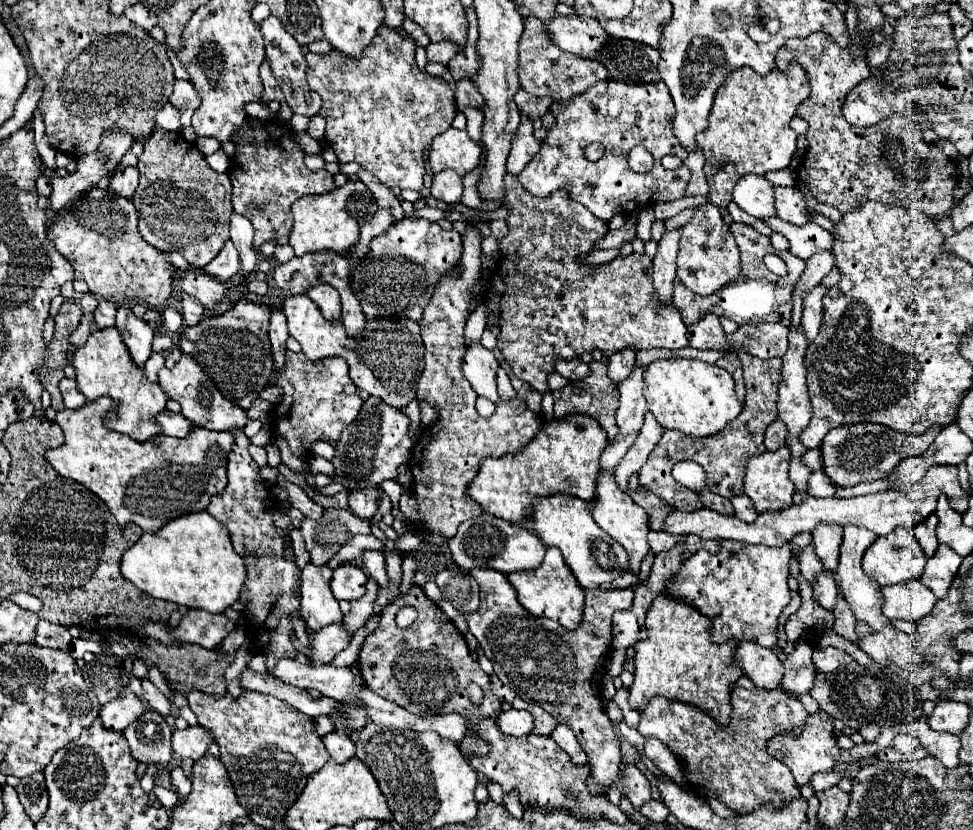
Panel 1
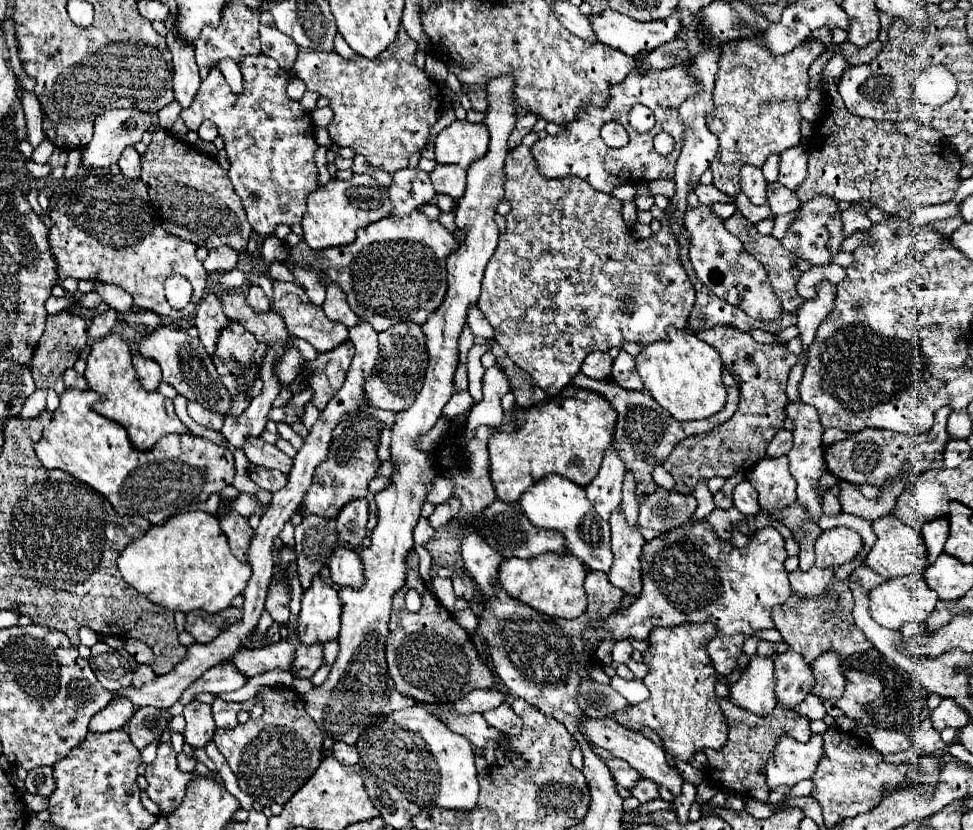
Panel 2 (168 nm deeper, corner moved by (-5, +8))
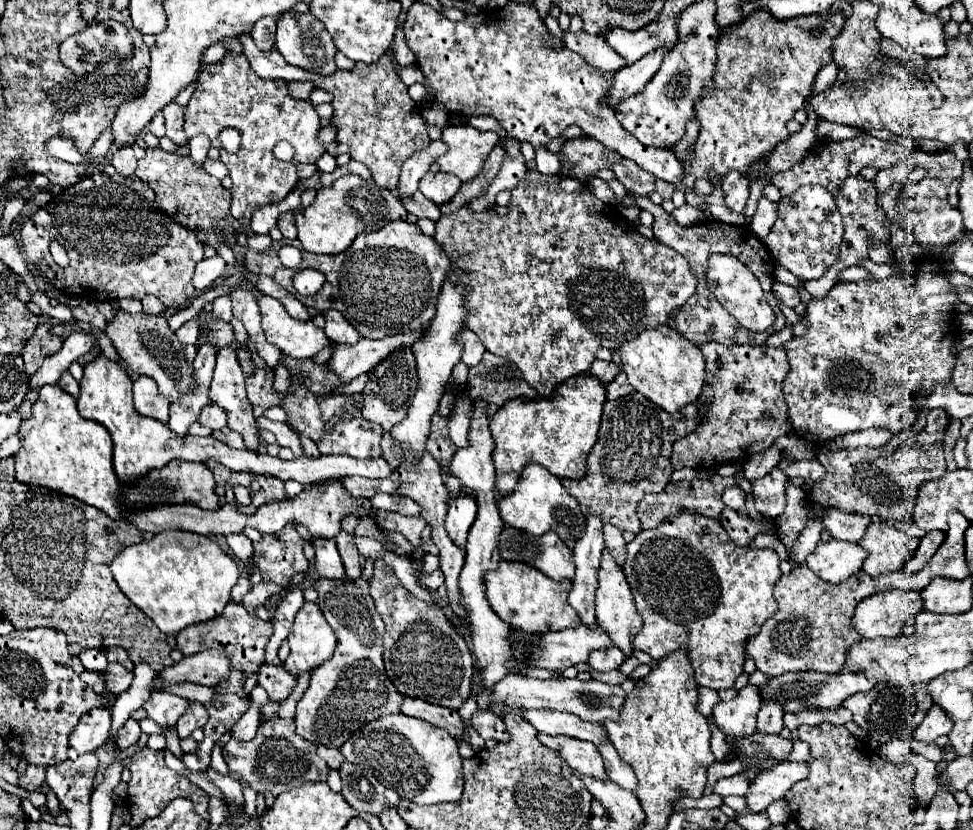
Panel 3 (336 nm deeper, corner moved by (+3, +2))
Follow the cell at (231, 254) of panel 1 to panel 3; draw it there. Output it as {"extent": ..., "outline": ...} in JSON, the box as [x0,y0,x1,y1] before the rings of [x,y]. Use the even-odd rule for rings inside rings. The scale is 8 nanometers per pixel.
{"extent":[193,255,225,289],"outline":[[[219,255],[199,261],[199,265],[195,267],[195,275],[193,275],[195,289],[207,289],[215,279],[223,275],[223,271],[225,271],[225,259]]]}

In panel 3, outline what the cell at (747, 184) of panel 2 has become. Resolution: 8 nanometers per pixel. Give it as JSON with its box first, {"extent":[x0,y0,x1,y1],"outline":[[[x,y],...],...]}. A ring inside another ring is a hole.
{"extent":[721,171,749,213],"outline":[[[731,171],[731,173],[727,173],[727,177],[723,177],[721,187],[725,191],[727,207],[741,213],[745,209],[747,197],[749,197],[749,177],[739,171]]]}

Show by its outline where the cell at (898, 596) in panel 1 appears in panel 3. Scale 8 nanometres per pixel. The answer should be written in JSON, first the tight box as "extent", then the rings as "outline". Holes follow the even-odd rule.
{"extent":[853,591,923,639],"outline":[[[883,591],[863,599],[853,617],[855,629],[865,639],[897,637],[907,619],[923,611],[923,599],[919,591]]]}

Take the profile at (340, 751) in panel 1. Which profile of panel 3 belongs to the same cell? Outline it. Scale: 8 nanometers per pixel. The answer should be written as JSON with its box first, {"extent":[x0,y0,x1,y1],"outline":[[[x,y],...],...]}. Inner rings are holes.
{"extent":[317,745,345,769],"outline":[[[319,745],[319,747],[317,747],[317,753],[319,753],[321,759],[325,759],[325,763],[327,763],[331,769],[339,769],[341,763],[345,761],[345,757],[343,757],[343,753],[341,753],[339,749],[329,749],[329,747],[325,747],[325,745]]]}

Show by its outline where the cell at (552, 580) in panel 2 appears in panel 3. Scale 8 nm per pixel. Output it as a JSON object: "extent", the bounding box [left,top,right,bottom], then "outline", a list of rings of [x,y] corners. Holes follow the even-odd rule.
{"extent":[487,559,579,633],"outline":[[[503,559],[497,571],[487,573],[487,599],[491,599],[491,607],[513,629],[523,629],[525,633],[561,631],[561,629],[579,625],[579,617],[567,601],[569,589],[571,589],[569,579],[553,581],[531,565],[503,561]]]}

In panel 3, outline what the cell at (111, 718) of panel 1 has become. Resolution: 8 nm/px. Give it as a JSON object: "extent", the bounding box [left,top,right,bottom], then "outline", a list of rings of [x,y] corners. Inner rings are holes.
{"extent":[69,709,111,753],"outline":[[[91,709],[85,713],[75,727],[75,733],[71,733],[69,745],[77,753],[87,753],[103,745],[109,737],[111,729],[111,711],[109,709]]]}

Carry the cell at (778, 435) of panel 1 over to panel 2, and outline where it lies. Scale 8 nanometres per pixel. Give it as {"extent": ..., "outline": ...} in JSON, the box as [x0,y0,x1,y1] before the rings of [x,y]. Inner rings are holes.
{"extent":[767,429,793,457],"outline":[[[781,429],[773,441],[767,447],[767,457],[783,457],[787,455],[787,451],[791,451],[791,443],[793,443],[793,433],[787,429]]]}

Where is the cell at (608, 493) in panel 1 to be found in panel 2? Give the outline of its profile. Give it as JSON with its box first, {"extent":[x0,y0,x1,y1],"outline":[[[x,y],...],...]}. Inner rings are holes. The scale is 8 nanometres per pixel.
{"extent":[607,509,645,597],"outline":[[[621,509],[613,511],[611,519],[611,553],[613,565],[607,573],[609,583],[619,587],[625,595],[637,597],[641,593],[641,549],[645,539],[637,527],[629,527]]]}

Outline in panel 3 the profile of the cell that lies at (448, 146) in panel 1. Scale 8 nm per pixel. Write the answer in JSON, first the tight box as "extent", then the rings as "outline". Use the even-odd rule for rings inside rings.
{"extent":[437,125,499,181],"outline":[[[449,125],[443,129],[441,141],[447,145],[447,153],[437,159],[439,169],[457,175],[461,181],[469,181],[479,175],[483,161],[499,137],[491,131],[477,131],[471,125]]]}

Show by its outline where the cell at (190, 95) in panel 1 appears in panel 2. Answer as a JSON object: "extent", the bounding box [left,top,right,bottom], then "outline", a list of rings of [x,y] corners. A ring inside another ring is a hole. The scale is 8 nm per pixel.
{"extent":[181,53,317,237],"outline":[[[263,53],[257,57],[247,57],[239,63],[243,73],[243,91],[233,93],[221,75],[219,69],[211,69],[207,79],[201,81],[199,93],[189,109],[181,111],[181,119],[189,127],[189,131],[197,131],[203,121],[213,121],[219,127],[219,135],[225,141],[225,151],[231,163],[229,179],[235,187],[235,193],[241,197],[243,207],[247,211],[247,221],[253,225],[255,233],[261,237],[273,235],[279,223],[301,223],[303,209],[307,205],[307,195],[317,189],[317,165],[315,165],[315,125],[311,121],[311,111],[301,107],[299,101],[291,101],[287,97],[289,75],[275,63],[275,59],[265,57]]]}

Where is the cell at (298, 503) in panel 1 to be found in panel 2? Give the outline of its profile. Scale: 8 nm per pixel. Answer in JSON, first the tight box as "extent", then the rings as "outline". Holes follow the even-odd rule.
{"extent":[243,437,293,473],"outline":[[[261,437],[247,439],[247,443],[243,445],[243,451],[249,457],[249,461],[255,465],[263,465],[267,469],[279,469],[283,473],[291,471],[293,459],[287,457],[285,453],[281,453],[275,445],[265,443]]]}

